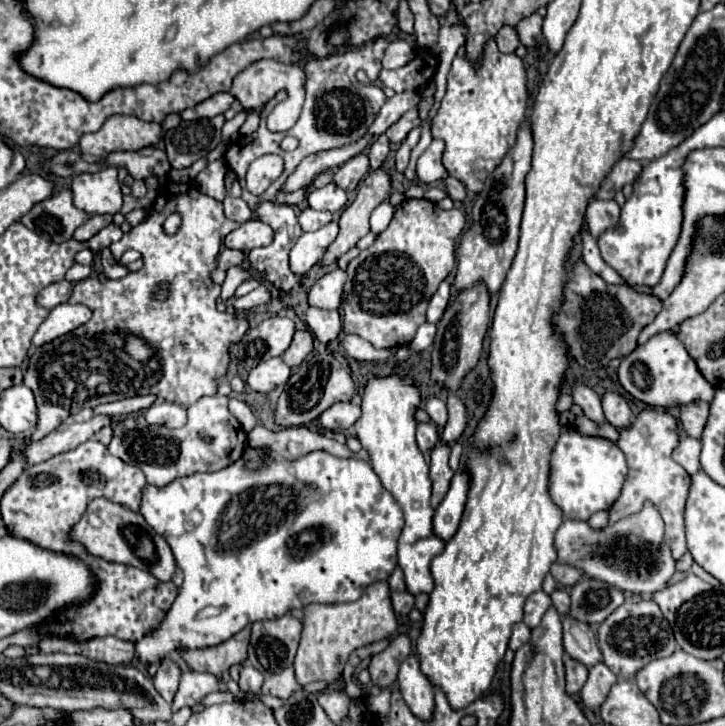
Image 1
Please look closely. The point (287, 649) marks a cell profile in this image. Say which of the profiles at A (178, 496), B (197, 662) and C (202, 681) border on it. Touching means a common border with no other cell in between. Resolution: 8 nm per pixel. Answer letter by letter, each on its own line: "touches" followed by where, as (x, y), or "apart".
A: touches (270, 619)
B: touches (248, 644)
C: apart

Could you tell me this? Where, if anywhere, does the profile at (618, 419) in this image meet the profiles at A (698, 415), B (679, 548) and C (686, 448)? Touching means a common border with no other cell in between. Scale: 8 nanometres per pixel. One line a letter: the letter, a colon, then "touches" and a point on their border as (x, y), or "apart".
A: apart
B: touches (630, 423)
C: apart

